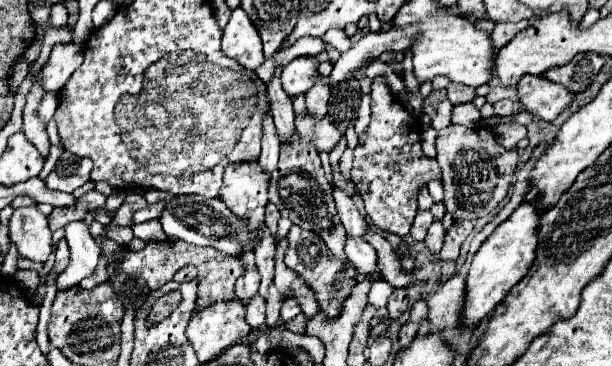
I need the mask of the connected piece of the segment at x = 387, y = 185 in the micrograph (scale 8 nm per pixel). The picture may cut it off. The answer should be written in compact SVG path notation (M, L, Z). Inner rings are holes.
M384 77L372 81L372 121L354 149L352 179L364 199L364 207L372 223L388 233L406 237L416 215L418 191L434 179L442 177L436 159L422 155L420 123L390 93Z

